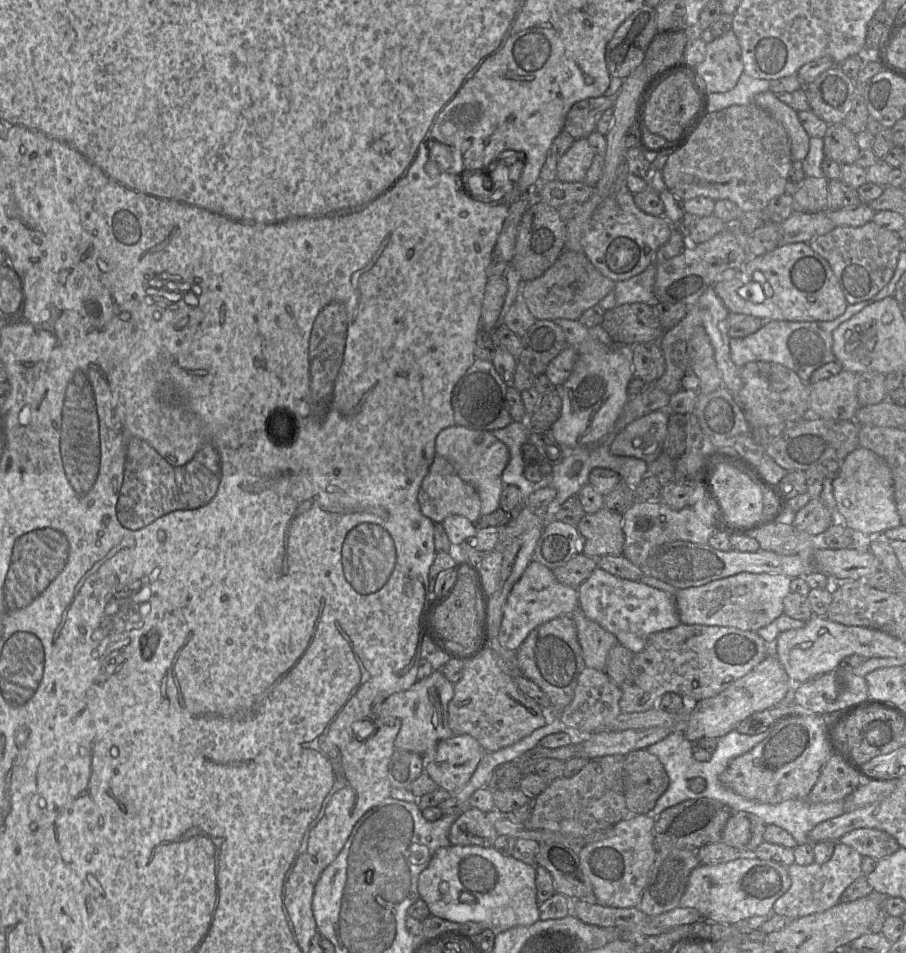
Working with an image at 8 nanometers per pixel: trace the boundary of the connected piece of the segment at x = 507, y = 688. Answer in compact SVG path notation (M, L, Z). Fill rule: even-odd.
M490 647L478 657L464 662L463 675L454 684L454 696L448 705L448 725L454 735L470 735L478 741L484 752L495 752L517 743L546 724L546 710L518 688Z

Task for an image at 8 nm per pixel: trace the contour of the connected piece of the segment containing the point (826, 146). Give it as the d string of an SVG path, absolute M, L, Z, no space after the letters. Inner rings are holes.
M842 123L828 125L822 139L825 158L840 165L856 162L860 148L855 135Z

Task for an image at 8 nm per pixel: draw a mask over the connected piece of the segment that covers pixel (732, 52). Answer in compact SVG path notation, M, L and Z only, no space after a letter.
M734 32L710 40L703 62L696 67L709 93L733 89L743 74L741 47Z

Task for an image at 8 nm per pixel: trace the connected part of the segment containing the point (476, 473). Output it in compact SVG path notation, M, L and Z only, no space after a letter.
M452 426L440 431L435 440L436 454L449 461L457 475L478 493L481 502L481 515L490 514L499 509L503 490L502 473L509 461L507 446L492 432Z

